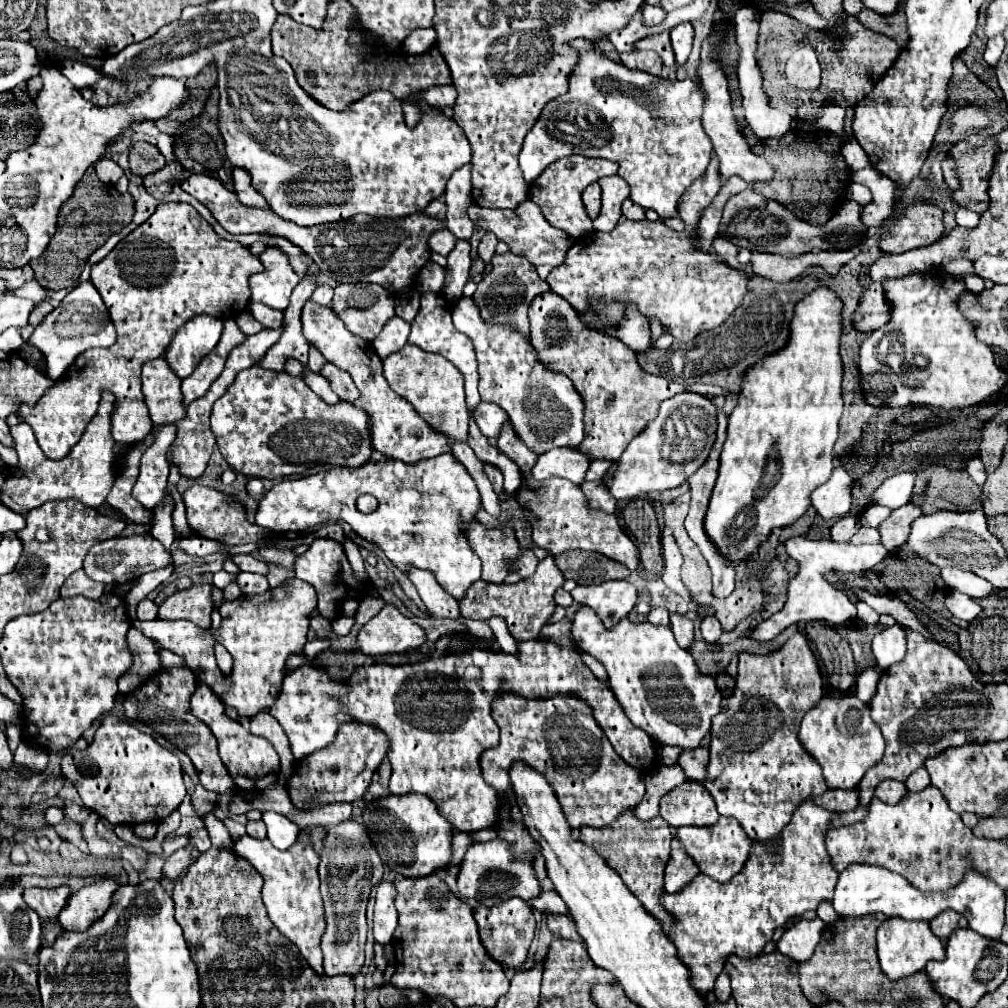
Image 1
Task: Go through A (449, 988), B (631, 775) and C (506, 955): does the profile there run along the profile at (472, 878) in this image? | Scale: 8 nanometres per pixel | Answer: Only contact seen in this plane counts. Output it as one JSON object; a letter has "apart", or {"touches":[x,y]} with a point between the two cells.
{"A":{"touches":[464,900]},"B":{"touches":[511,851]},"C":{"touches":[504,901]}}

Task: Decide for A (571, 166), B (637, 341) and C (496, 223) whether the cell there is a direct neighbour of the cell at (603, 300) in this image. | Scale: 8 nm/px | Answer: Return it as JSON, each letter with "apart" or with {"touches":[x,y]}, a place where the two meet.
{"A":{"touches":[584,235]},"B":{"touches":[625,315]},"C":{"touches":[559,264]}}

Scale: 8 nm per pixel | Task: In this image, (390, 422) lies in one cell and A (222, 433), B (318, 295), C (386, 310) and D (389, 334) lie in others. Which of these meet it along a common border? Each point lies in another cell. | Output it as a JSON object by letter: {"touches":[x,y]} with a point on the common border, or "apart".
{"A":{"touches":[367,424]},"B":{"touches":[318,303]},"C":{"touches":[346,327]},"D":{"touches":[375,352]}}

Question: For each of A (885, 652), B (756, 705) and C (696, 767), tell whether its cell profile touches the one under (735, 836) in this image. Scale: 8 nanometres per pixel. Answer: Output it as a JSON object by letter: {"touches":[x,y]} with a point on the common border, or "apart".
{"A":"apart","B":{"touches":[740,825]},"C":"apart"}

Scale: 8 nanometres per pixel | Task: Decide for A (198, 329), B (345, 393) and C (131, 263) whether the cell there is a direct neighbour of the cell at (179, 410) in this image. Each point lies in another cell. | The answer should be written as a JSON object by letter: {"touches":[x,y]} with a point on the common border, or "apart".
{"A":{"touches":[172,368]},"B":"apart","C":{"touches":[141,387]}}

